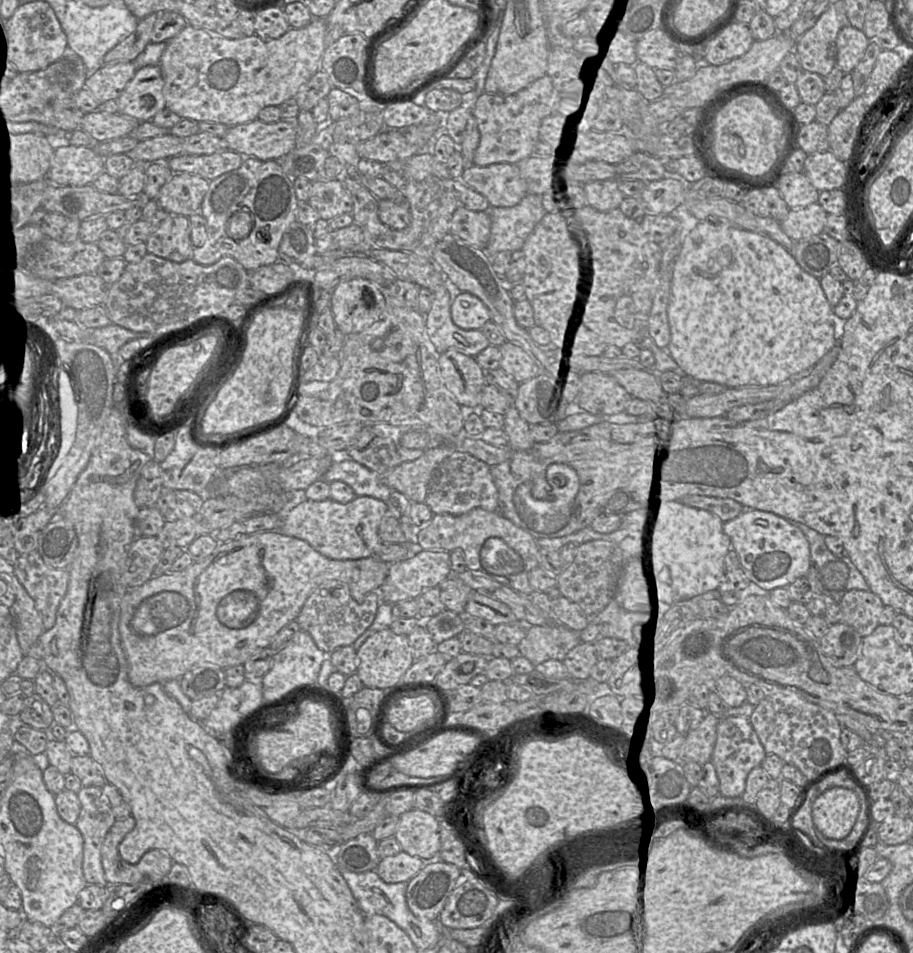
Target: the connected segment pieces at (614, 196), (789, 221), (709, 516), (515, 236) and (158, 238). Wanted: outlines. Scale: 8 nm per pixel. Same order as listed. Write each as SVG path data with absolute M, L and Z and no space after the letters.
M618 177L612 180L593 181L584 184L584 206L592 207L599 211L608 211L619 208L626 198L619 189Z
M816 202L804 208L790 209L787 217L780 224L791 239L800 241L822 233L827 216L828 213Z
M683 502L664 503L656 513L648 535L650 572L659 595L667 602L684 602L717 590L726 579L726 559L733 549L723 530L724 522L715 514Z
M531 193L515 206L490 206L486 213L491 218L490 237L484 248L489 255L521 250L527 237L547 214L541 196Z
M170 215L149 236L146 247L150 254L183 262L193 258L189 217Z

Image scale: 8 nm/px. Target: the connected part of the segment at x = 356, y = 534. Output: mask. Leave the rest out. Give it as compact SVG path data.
M356 496L348 503L331 499L305 499L282 515L280 531L309 543L320 554L334 560L358 560L373 557L383 544L379 538L381 521L388 515L386 502L368 496Z

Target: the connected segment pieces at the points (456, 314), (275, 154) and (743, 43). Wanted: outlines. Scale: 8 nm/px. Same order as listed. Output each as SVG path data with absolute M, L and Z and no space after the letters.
M461 292L458 293L451 305L453 323L464 330L480 330L490 321L490 312L485 304L476 296Z
M256 119L229 127L223 138L231 151L244 158L276 161L295 148L297 135L295 121L265 123Z
M734 22L703 46L703 61L721 65L745 54L754 42L748 25Z

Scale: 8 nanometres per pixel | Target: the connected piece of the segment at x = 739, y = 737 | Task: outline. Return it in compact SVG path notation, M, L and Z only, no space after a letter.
M738 716L722 720L718 726L718 738L711 759L718 776L719 793L724 797L740 797L745 791L749 772L760 766L766 755L749 718Z

